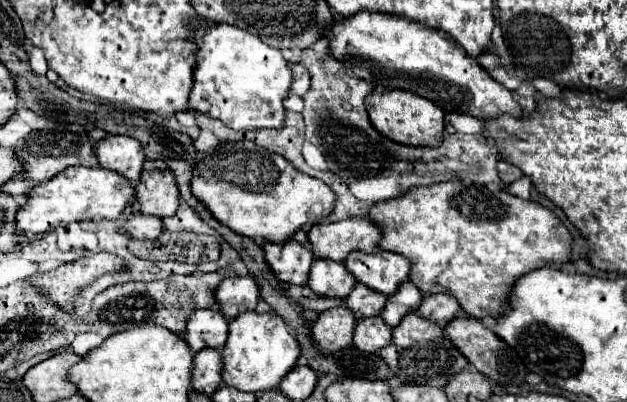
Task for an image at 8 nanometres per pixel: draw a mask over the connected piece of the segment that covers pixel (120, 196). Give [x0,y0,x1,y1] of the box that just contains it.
[17,168,135,234]

